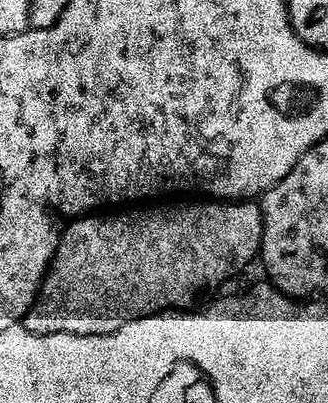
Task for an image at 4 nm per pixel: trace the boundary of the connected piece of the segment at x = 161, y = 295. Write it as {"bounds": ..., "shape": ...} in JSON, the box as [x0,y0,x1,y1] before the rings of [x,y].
{"bounds":[24,200,264,336],"shape":[[[206,200],[203,206],[170,206],[167,210],[150,210],[154,208],[138,208],[133,212],[122,212],[119,218],[102,218],[106,216],[87,216],[70,223],[62,234],[60,244],[56,248],[56,256],[50,262],[50,272],[42,288],[38,292],[38,300],[29,310],[24,319],[28,332],[40,336],[53,334],[75,334],[76,336],[108,336],[120,332],[124,324],[135,322],[141,318],[150,318],[154,314],[163,312],[190,312],[201,307],[205,298],[210,298],[225,282],[230,282],[241,270],[250,266],[250,261],[257,259],[262,253],[262,237],[264,224],[262,223],[262,207],[257,201],[248,202],[220,202]]]}

